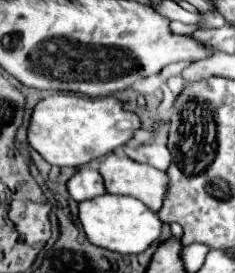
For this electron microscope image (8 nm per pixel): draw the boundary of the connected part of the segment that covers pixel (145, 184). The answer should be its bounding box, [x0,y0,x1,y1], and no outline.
[100,154,168,212]

